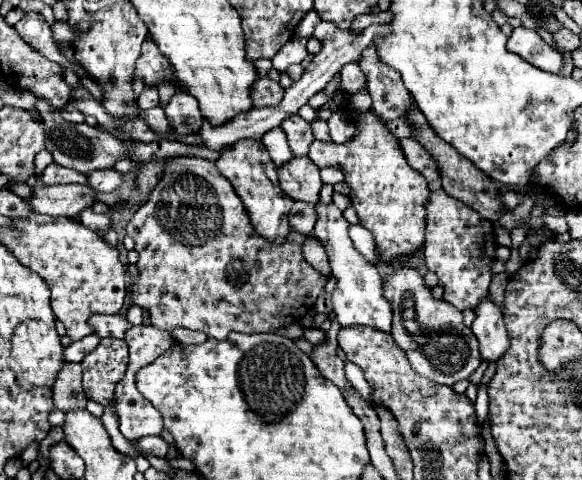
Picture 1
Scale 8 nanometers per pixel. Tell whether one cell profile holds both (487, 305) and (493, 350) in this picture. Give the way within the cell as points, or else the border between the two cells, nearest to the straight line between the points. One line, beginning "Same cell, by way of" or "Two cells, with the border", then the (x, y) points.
Same cell, by way of (490, 328)

